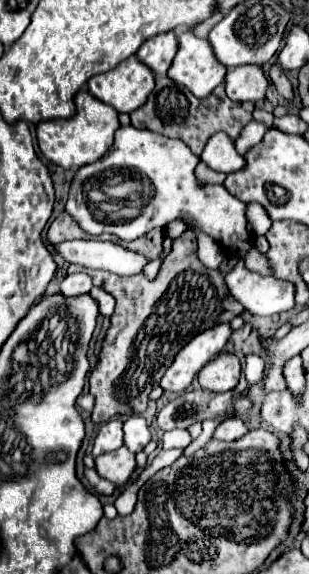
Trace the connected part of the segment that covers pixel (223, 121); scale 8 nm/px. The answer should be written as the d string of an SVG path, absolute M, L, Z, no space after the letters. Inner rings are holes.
M161 75L161 77L155 77L155 89L147 97L145 105L141 105L139 109L131 113L131 125L137 129L149 129L165 137L173 137L181 141L209 141L209 137L219 131L227 133L231 139L237 139L241 129L253 119L251 117L253 109L255 107L249 101L245 103L231 101L225 95L223 85L219 85L209 97L197 99L187 87Z

